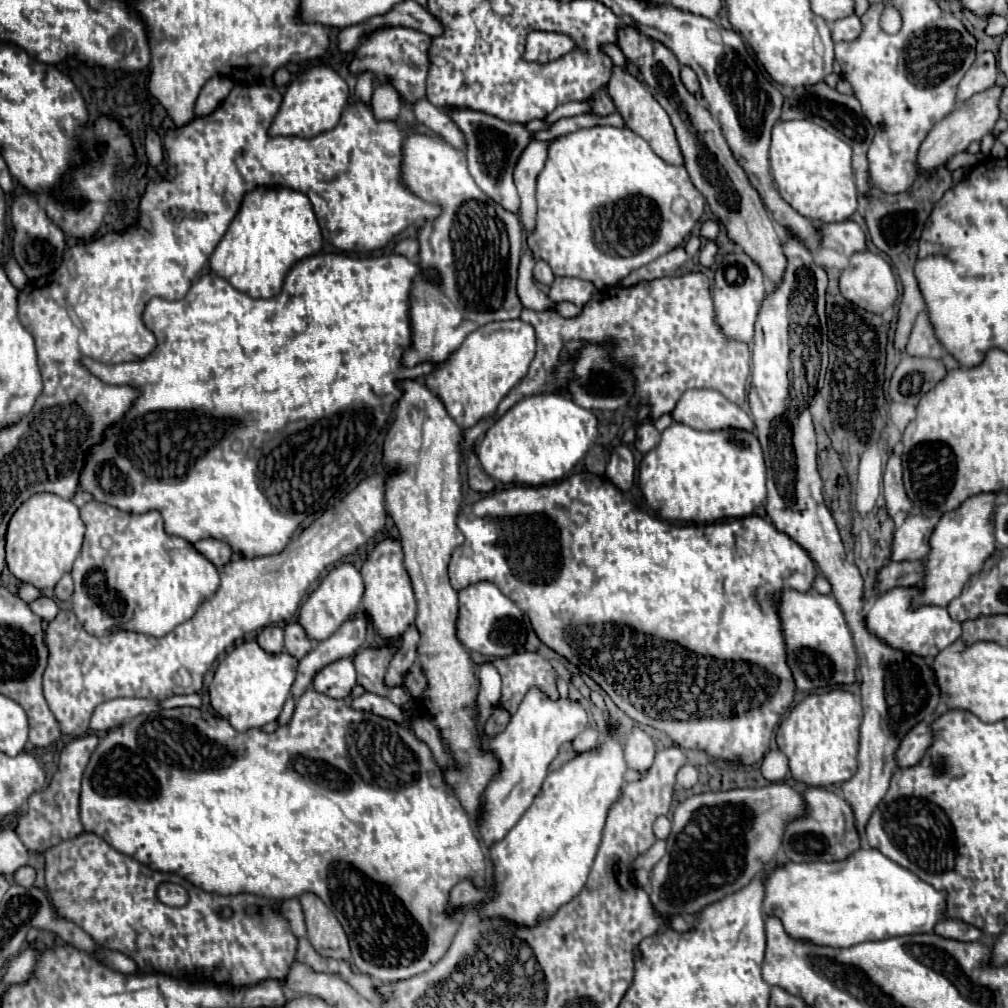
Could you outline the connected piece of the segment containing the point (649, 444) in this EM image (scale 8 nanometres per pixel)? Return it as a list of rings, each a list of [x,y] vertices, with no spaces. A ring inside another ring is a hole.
[[[644,422],[644,424],[638,426],[638,430],[636,430],[636,448],[638,448],[638,452],[646,454],[648,450],[652,450],[658,444],[658,440],[660,440],[660,432],[654,428],[654,424]]]

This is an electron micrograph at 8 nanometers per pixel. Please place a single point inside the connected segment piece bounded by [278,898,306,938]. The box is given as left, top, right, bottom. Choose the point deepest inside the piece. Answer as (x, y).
(291, 910)

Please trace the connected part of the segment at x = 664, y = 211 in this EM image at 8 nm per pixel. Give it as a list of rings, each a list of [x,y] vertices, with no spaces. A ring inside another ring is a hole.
[[[594,126],[594,128],[582,128],[578,132],[572,132],[572,134],[566,134],[566,136],[560,136],[552,142],[550,150],[548,150],[548,160],[546,160],[546,166],[544,170],[540,172],[538,176],[538,188],[536,188],[536,198],[538,198],[538,226],[532,234],[528,234],[528,248],[532,248],[536,260],[546,260],[554,272],[554,276],[574,276],[574,278],[580,278],[580,280],[588,280],[592,282],[596,288],[606,288],[606,286],[614,286],[618,284],[622,278],[626,278],[632,270],[636,268],[642,268],[644,264],[650,264],[654,262],[658,256],[674,250],[676,246],[680,246],[690,230],[696,226],[696,222],[700,220],[702,212],[704,212],[704,196],[696,190],[696,186],[692,184],[686,168],[682,166],[672,166],[672,164],[666,164],[662,158],[658,158],[654,154],[654,150],[650,148],[650,144],[640,138],[638,134],[634,134],[632,130],[628,128],[612,128],[612,126]],[[678,198],[684,198],[684,210],[678,212],[674,208],[674,202]]]

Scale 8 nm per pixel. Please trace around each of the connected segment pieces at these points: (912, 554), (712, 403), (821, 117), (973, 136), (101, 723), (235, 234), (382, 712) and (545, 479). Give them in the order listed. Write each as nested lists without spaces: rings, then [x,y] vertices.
[[[908,516],[906,522],[896,528],[892,542],[892,560],[922,560],[930,552],[930,536],[934,524],[924,516]]]
[[[686,390],[672,418],[694,430],[754,430],[752,416],[714,390]]]
[[[818,82],[814,86],[800,86],[800,88],[794,88],[792,94],[788,94],[784,108],[782,108],[782,120],[794,120],[794,118],[806,118],[806,120],[820,124],[822,128],[826,128],[828,132],[832,132],[834,136],[838,136],[852,148],[852,164],[856,170],[856,184],[858,184],[858,190],[864,194],[870,184],[866,152],[874,138],[874,126],[864,118],[864,114],[860,110],[860,102],[854,96],[840,94],[838,90],[830,88],[826,82]]]
[[[994,84],[986,92],[974,94],[970,100],[958,104],[954,112],[950,112],[944,120],[940,120],[920,146],[920,154],[918,154],[920,172],[934,172],[940,164],[946,164],[954,154],[964,152],[972,142],[978,142],[982,140],[984,134],[992,132],[996,120],[1000,118],[1000,108],[998,108],[1000,96],[1002,96],[1002,86]]]
[[[116,698],[100,704],[94,710],[94,716],[90,720],[90,730],[94,732],[106,732],[112,728],[118,728],[126,720],[132,720],[138,714],[158,710],[156,700],[144,700],[144,698]]]
[[[254,188],[254,192],[246,192],[242,198],[242,204],[238,208],[238,214],[230,222],[230,228],[218,242],[216,250],[210,256],[210,268],[234,284],[240,292],[246,292],[254,298],[270,298],[276,296],[282,288],[282,280],[286,272],[296,264],[298,260],[312,256],[314,252],[320,252],[322,248],[322,234],[318,220],[314,216],[310,200],[302,196],[302,192],[294,192],[290,188]]]
[[[366,692],[358,698],[350,698],[348,704],[354,708],[354,710],[364,710],[364,712],[372,712],[372,714],[378,714],[382,718],[390,718],[398,724],[404,724],[404,716],[402,716],[402,710],[392,704],[388,698],[384,696],[378,696],[378,694],[372,694],[372,692]]]
[[[534,394],[520,400],[486,432],[476,454],[484,472],[494,480],[540,486],[564,478],[584,458],[584,454],[596,442],[596,436],[598,436],[598,420],[590,410],[574,404],[566,394]]]

